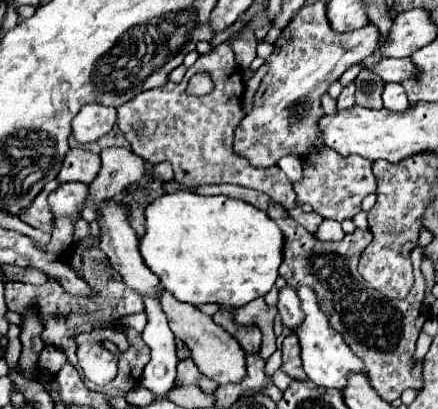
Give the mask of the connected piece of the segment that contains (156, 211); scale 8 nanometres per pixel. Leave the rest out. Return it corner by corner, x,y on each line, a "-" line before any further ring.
178,190
152,200
144,210
144,220
146,234
140,242
140,254
146,266
150,266
150,270
160,276
162,286
170,290
180,302
188,302
194,306
216,302
240,308
250,300
264,296
278,278
284,236
264,210
258,210
248,202
226,196
200,196
188,190

